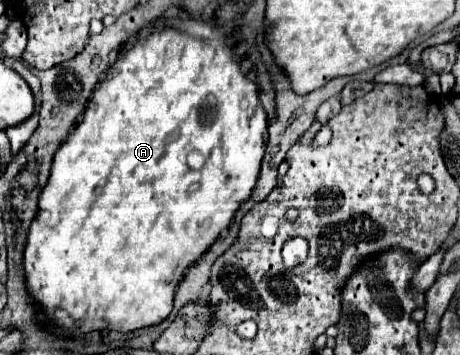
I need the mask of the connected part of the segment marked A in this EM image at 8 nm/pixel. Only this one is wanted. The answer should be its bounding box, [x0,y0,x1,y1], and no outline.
[23,18,267,336]

